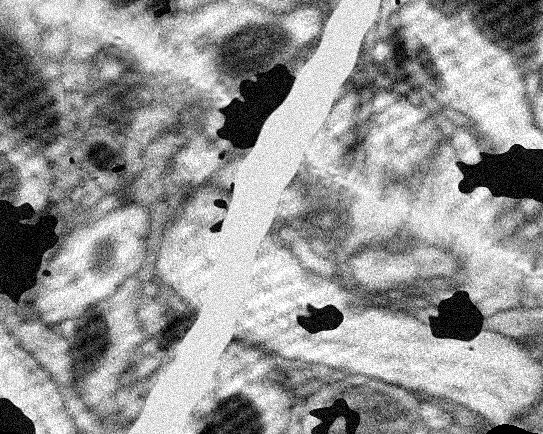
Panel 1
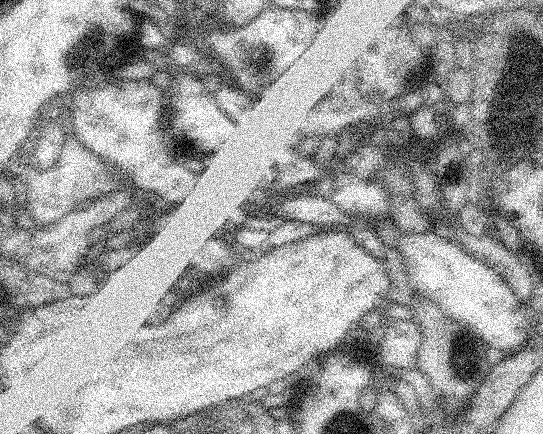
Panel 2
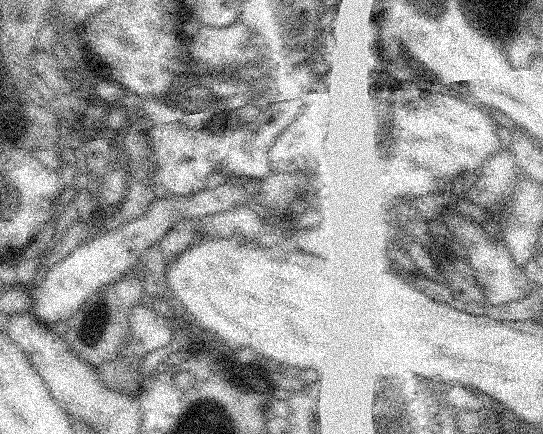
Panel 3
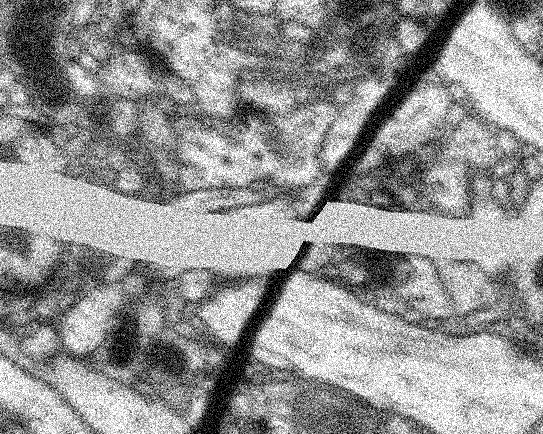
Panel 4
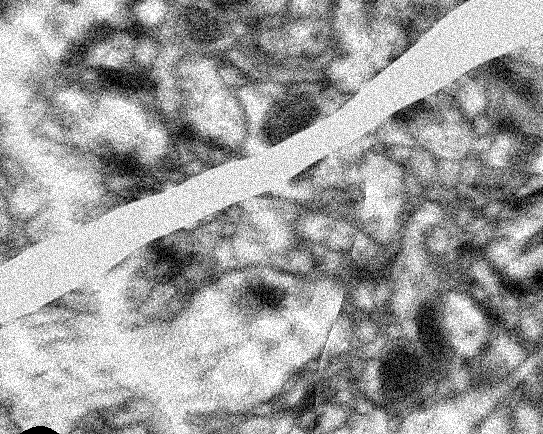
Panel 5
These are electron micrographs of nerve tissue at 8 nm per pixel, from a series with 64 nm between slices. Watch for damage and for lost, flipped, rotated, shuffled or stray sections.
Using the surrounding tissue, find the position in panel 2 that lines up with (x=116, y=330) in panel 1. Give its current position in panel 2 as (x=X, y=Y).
(x=443, y=357)

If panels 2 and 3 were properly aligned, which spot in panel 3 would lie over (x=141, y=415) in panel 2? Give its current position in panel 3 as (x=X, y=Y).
(x=471, y=378)

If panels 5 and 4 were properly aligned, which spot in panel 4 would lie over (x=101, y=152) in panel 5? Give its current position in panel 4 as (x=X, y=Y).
(x=419, y=148)

